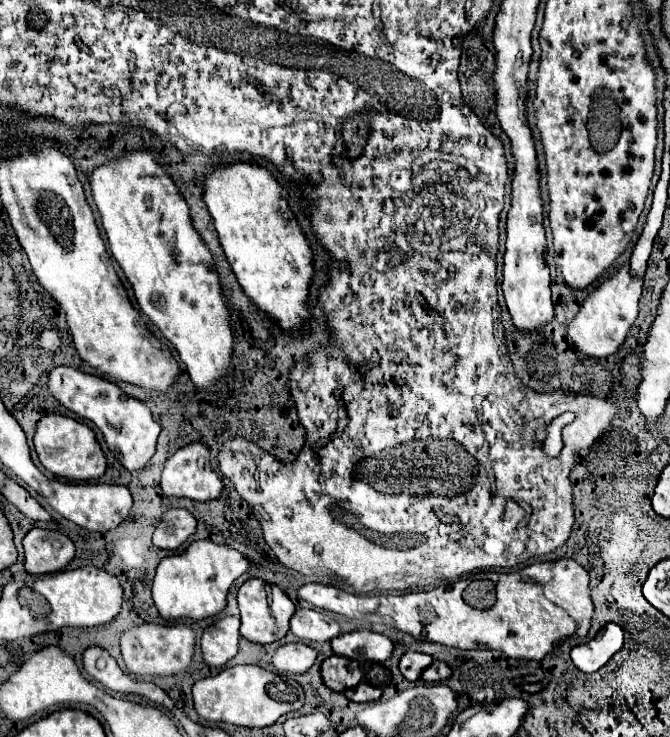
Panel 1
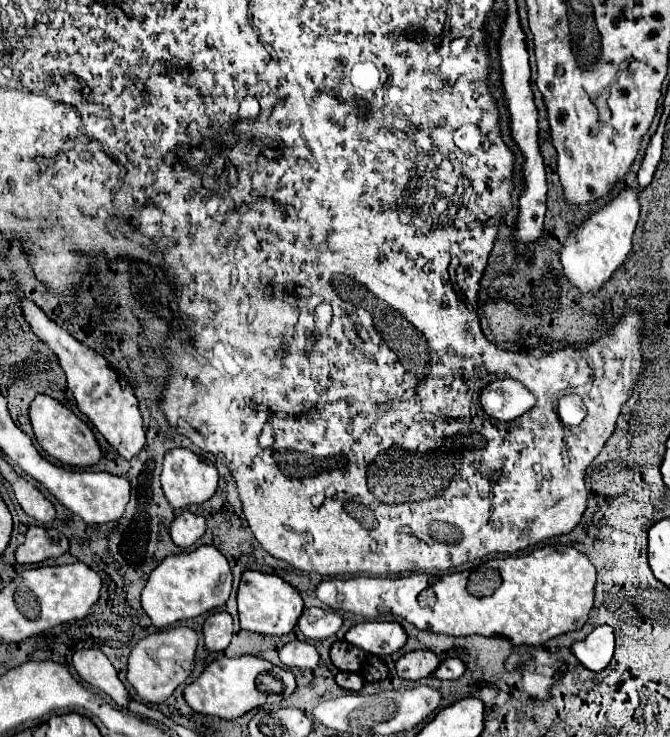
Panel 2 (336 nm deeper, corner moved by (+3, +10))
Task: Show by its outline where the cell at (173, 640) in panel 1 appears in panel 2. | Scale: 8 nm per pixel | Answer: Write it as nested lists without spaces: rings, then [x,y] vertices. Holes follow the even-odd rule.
[[[173,626],[161,632],[149,634],[141,638],[131,650],[127,680],[137,690],[141,700],[159,704],[167,700],[173,694],[173,690],[189,678],[189,674],[193,672],[195,650],[197,650],[197,634],[187,626]]]

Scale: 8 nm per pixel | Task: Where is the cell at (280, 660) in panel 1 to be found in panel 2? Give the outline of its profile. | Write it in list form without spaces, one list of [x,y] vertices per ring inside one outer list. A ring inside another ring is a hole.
[[[293,640],[287,642],[281,650],[279,650],[279,660],[287,666],[287,668],[315,668],[319,662],[319,652],[315,650],[313,644],[305,642],[305,640]]]

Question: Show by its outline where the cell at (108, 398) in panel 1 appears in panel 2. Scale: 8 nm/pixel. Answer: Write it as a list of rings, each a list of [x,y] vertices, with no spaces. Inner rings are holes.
[[[23,300],[23,314],[33,332],[49,344],[49,348],[57,354],[61,368],[65,370],[67,376],[67,386],[75,396],[77,408],[91,420],[91,424],[105,436],[105,440],[125,458],[131,460],[143,450],[143,418],[139,412],[139,404],[135,398],[135,392],[131,386],[121,388],[117,372],[107,364],[107,360],[97,354],[95,350],[83,346],[77,342],[67,330],[59,328],[55,322],[51,322],[43,310],[31,302]]]

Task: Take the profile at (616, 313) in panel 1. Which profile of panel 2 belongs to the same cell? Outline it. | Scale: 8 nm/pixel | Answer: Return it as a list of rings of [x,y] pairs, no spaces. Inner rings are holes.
[[[627,188],[617,198],[611,198],[607,206],[599,208],[589,220],[585,220],[573,232],[573,236],[567,238],[565,248],[561,250],[563,276],[569,280],[573,288],[579,290],[579,294],[599,292],[615,274],[615,270],[623,266],[627,254],[631,252],[631,240],[637,220],[639,220],[637,190]]]

